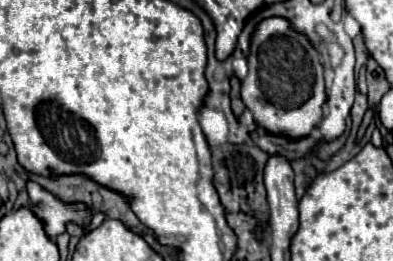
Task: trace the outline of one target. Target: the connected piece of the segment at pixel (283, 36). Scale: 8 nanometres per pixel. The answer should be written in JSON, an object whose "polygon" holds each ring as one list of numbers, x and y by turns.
{"polygon":[[265,19,253,35,247,63,249,73,241,85,241,101,253,113,257,127,277,137,307,137,317,123,321,123,323,103,327,99,323,65,309,39,301,33,295,33,287,19]]}

